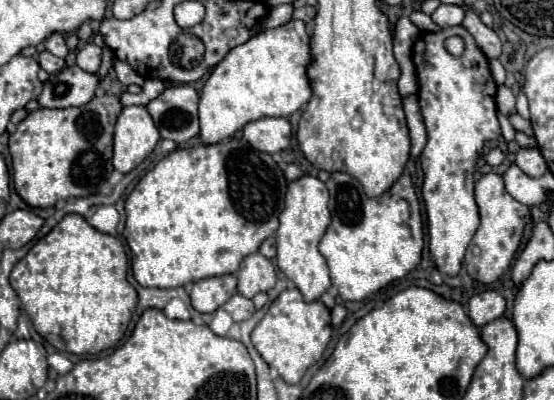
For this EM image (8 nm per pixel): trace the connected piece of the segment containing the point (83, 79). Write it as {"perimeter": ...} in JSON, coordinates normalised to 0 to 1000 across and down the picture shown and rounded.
{"perimeter":[[[188,120],[184,160],[177,180],[152,180],[141,165],[123,165],[90,190],[79,210],[79,225],[69,245],[79,270],[123,270],[123,265],[152,265],[166,250],[177,205],[202,170],[202,130]]]}

